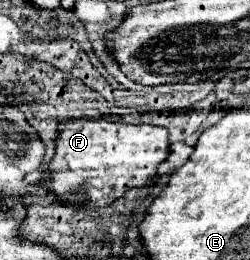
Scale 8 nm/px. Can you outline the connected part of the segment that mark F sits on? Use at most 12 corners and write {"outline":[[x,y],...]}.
{"outline":[[60,121],[58,203],[98,209],[156,177],[168,131]]}

